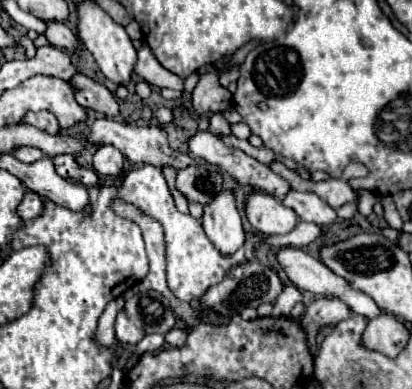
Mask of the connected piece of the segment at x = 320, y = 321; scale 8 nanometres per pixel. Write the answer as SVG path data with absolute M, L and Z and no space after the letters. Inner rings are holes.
M318 297L314 299L302 317L302 329L306 331L306 341L310 347L310 353L316 353L316 335L322 327L334 327L336 323L348 319L352 311L342 301L336 301L334 297Z

